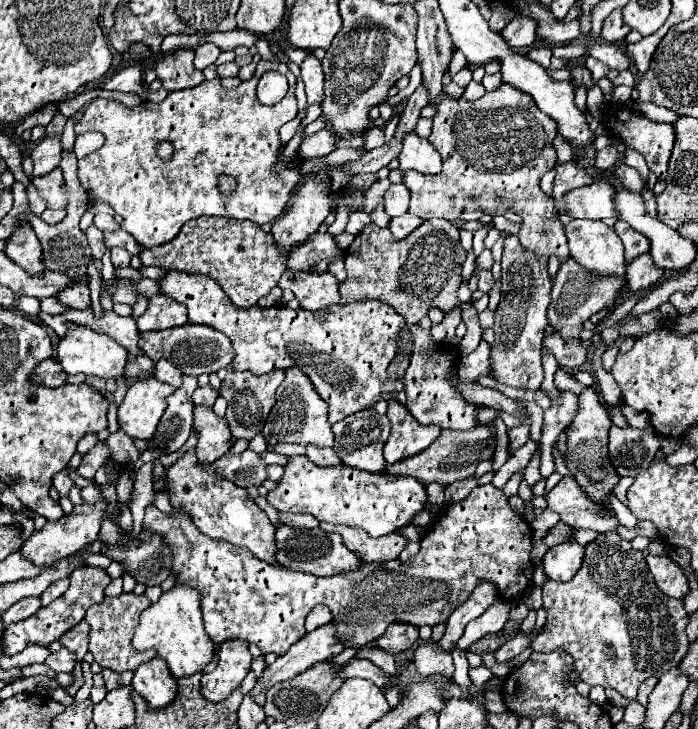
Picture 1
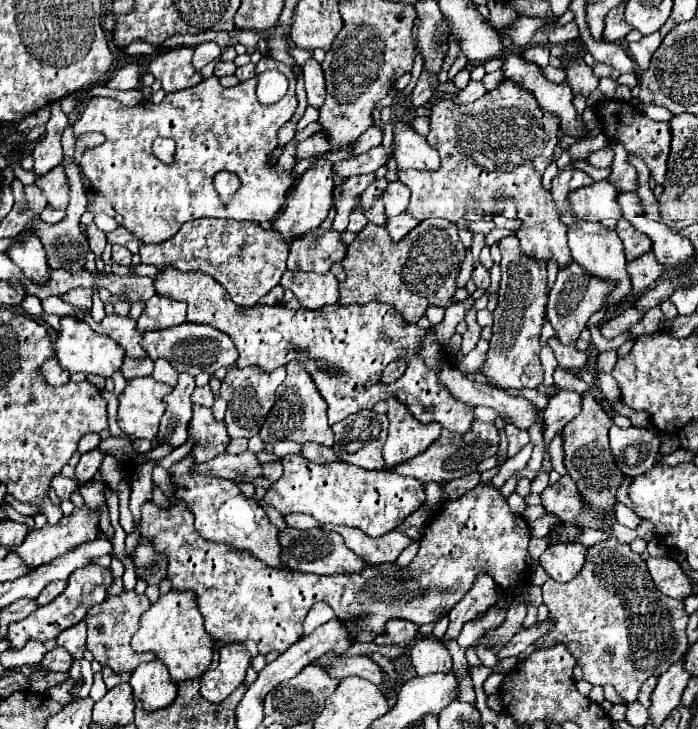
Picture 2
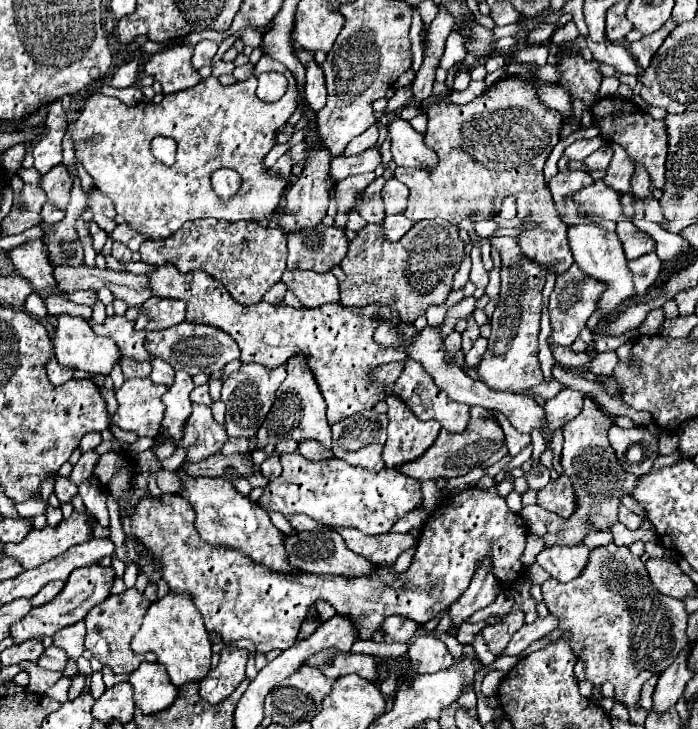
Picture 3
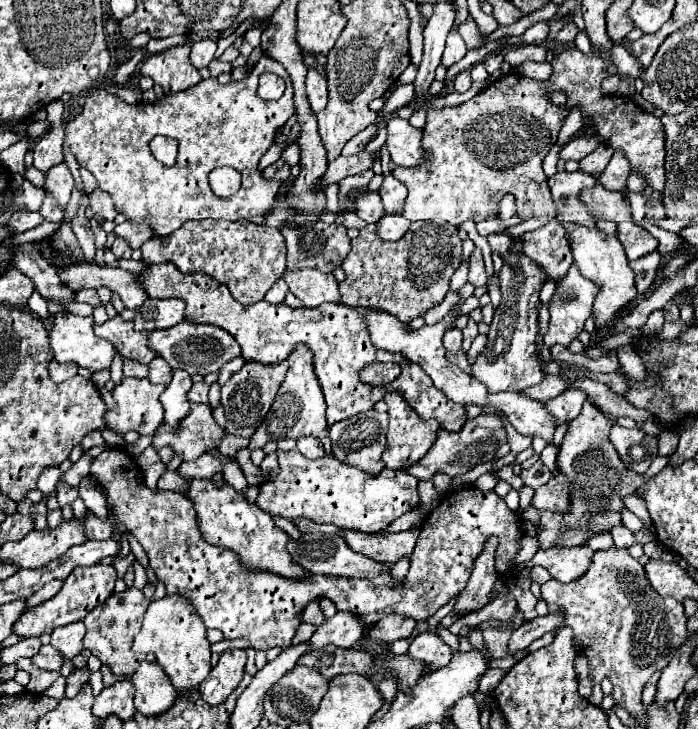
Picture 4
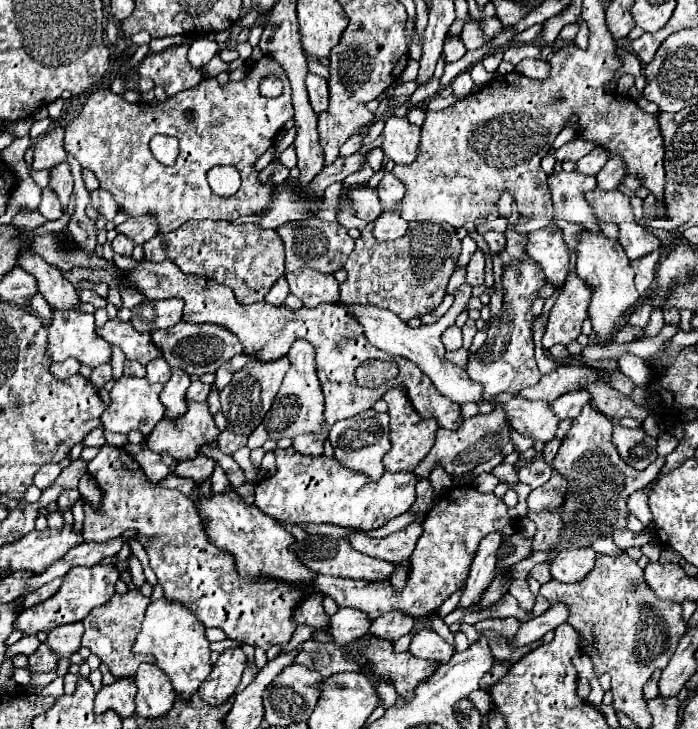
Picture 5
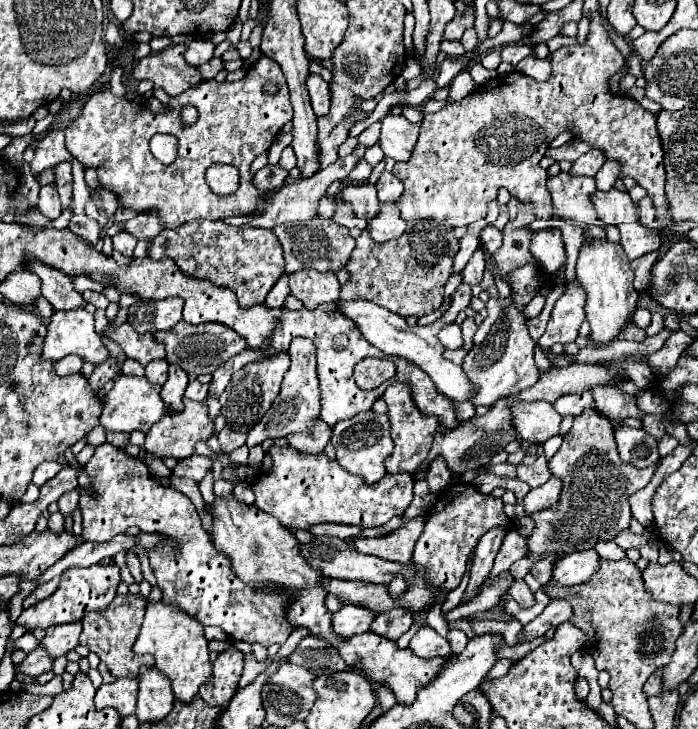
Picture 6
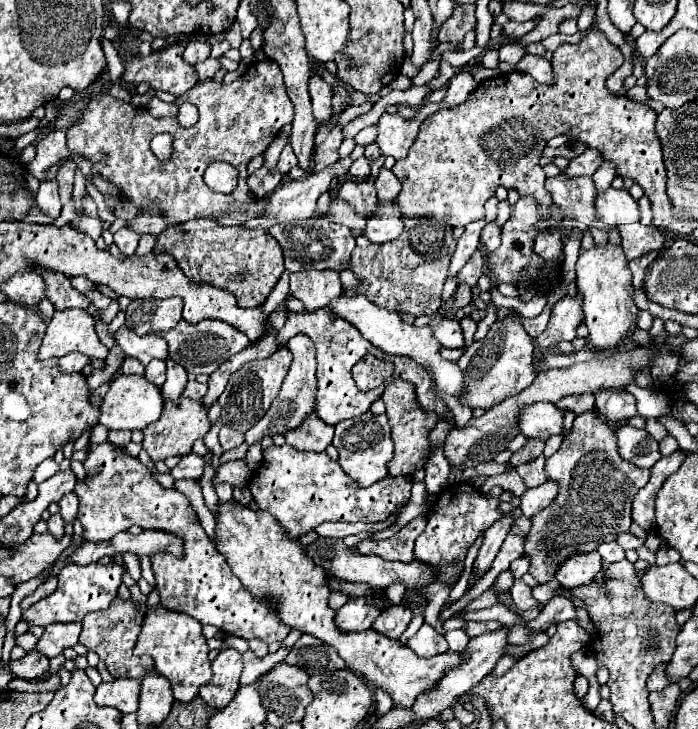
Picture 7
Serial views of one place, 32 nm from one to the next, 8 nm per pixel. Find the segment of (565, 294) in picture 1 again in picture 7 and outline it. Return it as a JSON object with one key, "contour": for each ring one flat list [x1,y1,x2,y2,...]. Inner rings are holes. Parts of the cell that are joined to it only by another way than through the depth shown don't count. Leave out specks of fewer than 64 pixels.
{"contour":[[576,290,574,296,570,294,562,296,552,308,552,316,546,330,534,340,536,348,548,350,556,342,562,340,572,342,576,338,576,328,582,324,582,320,584,320,584,312,582,312,580,290]]}

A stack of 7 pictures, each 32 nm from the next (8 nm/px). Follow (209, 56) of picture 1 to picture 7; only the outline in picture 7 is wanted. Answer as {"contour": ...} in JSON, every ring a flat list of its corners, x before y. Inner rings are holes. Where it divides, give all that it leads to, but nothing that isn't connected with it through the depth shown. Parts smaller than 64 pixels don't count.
{"contour":[[192,40,192,42,188,42,188,46,184,50,184,60,194,66,198,62,204,62,210,56,210,50,212,50,212,46,208,42]]}

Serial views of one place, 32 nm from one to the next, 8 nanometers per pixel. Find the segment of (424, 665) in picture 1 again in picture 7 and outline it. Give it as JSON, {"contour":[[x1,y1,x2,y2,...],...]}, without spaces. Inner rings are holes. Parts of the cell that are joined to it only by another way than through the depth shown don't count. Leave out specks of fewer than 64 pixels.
{"contour":[[422,624,422,628,408,640,408,646,422,658,430,658,436,654,448,652,448,642,442,634,438,634,432,626]]}

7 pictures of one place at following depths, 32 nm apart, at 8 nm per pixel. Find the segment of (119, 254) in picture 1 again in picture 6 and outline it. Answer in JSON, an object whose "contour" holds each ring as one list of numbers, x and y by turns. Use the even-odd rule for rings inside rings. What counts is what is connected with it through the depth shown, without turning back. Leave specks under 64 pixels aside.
{"contour":[[118,232,118,234,112,238,112,244,114,244,114,250,118,250,120,254,132,256,132,252,134,252,134,248,136,248,136,238,130,236,128,232]]}

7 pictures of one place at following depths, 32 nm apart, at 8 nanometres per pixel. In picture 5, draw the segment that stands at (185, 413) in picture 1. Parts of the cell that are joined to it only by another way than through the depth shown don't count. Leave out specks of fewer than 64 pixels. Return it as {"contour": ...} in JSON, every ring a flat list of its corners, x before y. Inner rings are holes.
{"contour":[[172,370,172,378,166,382,160,394,160,402,166,408,168,420,176,420,188,410,188,404,186,404,188,386,190,386,190,376,184,370]]}

